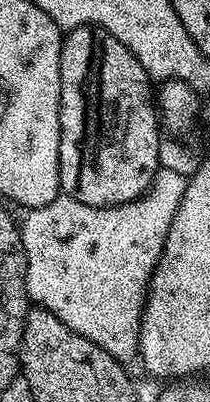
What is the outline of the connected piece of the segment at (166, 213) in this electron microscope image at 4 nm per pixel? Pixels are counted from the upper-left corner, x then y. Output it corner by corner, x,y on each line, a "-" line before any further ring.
158,168
155,179
149,184
149,190
141,197
133,201
128,201
122,205
109,205
106,209
91,207
87,203
79,203
73,197
59,195
49,205
44,205
38,209
30,209
24,215
25,222
20,222
21,242
25,248
25,258
27,259
27,275
25,276
25,286
29,292
30,302
36,303
40,308
51,311
71,331
91,339
103,351
107,351
115,360
122,363
129,363
129,360
136,358
141,344
141,313
145,310
145,295
149,291
149,281
153,277
153,272
157,266
157,260
161,258
161,252
165,249
165,240
171,227
171,219
175,219
175,211
179,211
179,203
185,194
187,177
176,171

